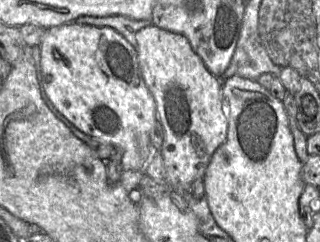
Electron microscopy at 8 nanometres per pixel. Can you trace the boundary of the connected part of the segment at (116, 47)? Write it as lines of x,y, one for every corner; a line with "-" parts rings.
71,21
47,29
47,32
40,43
40,62
44,90
53,106
80,131
99,141
109,143
116,149
122,149
123,155
120,164
122,165
123,170
141,171
143,175
144,173
142,171
144,171
144,168
153,153
150,141
150,132
157,120
157,110
154,97
143,79
139,67
137,50
134,48
134,46
112,27
96,27

